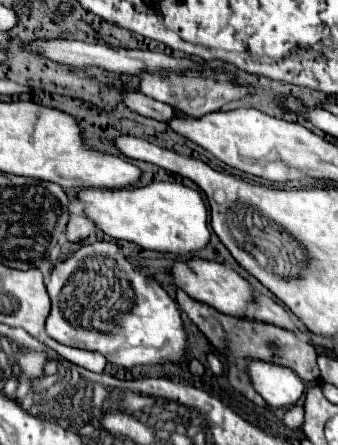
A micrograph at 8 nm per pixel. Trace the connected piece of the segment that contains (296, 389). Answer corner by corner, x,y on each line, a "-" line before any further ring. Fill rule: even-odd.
252,360
249,363
249,376
255,390
273,408
293,406
305,393
303,380
295,372
289,372
277,364

